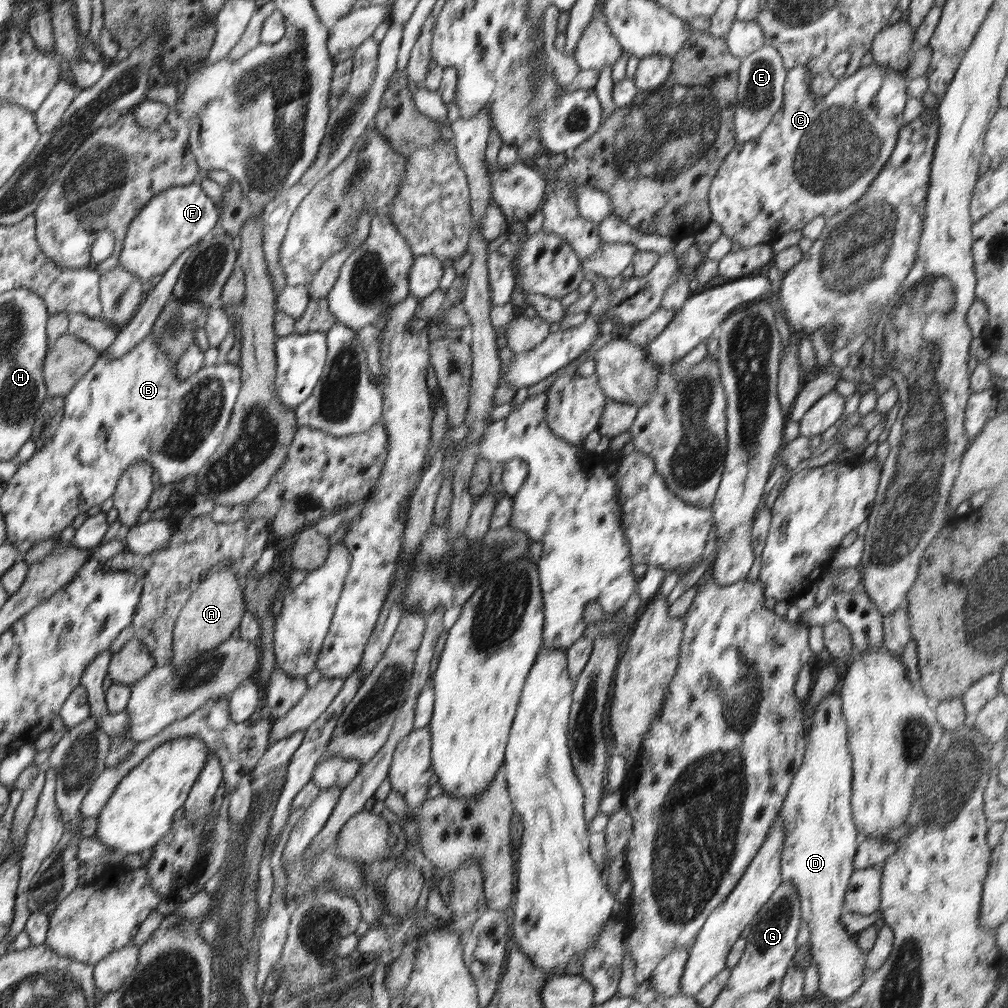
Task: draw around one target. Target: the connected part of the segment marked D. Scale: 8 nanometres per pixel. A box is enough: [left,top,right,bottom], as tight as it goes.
[778,692,865,1002]

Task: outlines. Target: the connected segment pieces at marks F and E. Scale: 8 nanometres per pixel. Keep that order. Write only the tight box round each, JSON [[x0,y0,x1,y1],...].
[[120,181,219,282],[734,45,787,144]]

